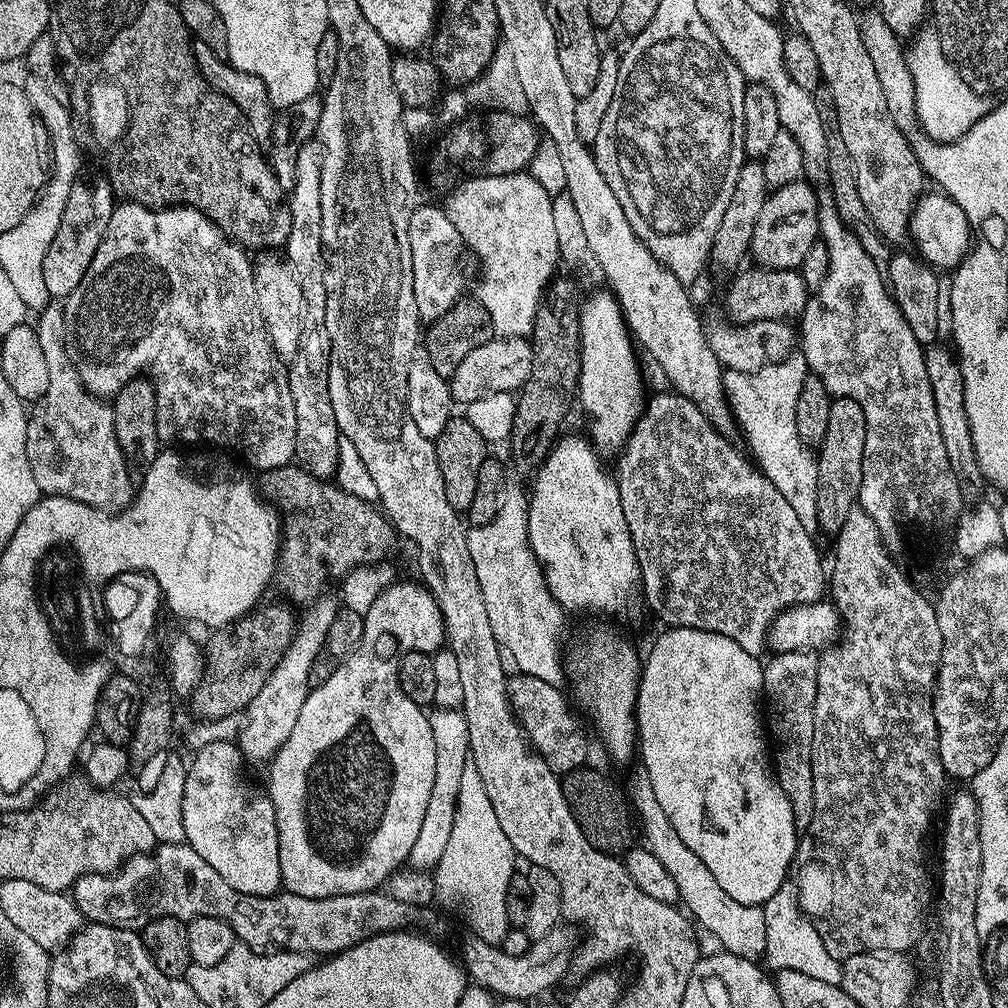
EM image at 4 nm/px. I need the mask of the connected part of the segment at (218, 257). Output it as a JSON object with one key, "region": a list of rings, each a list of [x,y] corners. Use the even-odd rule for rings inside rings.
{"region":[[[131,202],[117,203],[110,214],[110,226],[98,246],[98,254],[94,254],[94,262],[90,262],[82,282],[78,282],[76,289],[62,304],[66,354],[78,370],[82,386],[86,386],[86,390],[92,396],[115,398],[122,386],[126,386],[126,382],[145,376],[156,387],[156,425],[161,441],[181,440],[184,443],[181,445],[196,446],[199,445],[196,444],[199,440],[205,440],[208,444],[217,444],[220,447],[217,449],[227,450],[229,453],[237,452],[232,454],[239,457],[249,469],[256,468],[255,470],[260,472],[269,472],[272,468],[293,463],[298,452],[298,422],[294,394],[290,394],[289,365],[278,358],[268,337],[264,319],[260,316],[260,310],[254,306],[256,294],[252,266],[253,261],[249,253],[236,241],[229,240],[224,231],[197,208],[147,208]]]}

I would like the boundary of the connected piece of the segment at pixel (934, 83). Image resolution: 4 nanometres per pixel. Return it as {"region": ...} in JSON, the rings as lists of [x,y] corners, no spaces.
{"region":[[[928,26],[917,31],[912,42],[909,47],[907,45],[906,57],[908,69],[916,83],[916,116],[920,120],[921,128],[931,140],[948,144],[951,140],[964,136],[966,130],[974,126],[974,122],[978,122],[987,114],[989,101],[984,101],[987,99],[974,91],[964,81],[960,71],[948,61],[935,27]]]}

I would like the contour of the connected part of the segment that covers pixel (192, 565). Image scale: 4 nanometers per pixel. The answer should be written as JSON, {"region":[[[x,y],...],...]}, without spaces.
{"region":[[[161,450],[157,454],[151,466],[143,469],[144,481],[141,484],[139,481],[134,499],[123,510],[109,514],[92,508],[90,537],[112,544],[112,548],[124,546],[126,572],[152,576],[160,587],[163,603],[166,608],[168,603],[174,615],[184,620],[197,620],[211,630],[223,630],[253,611],[253,597],[258,588],[248,581],[250,565],[256,557],[277,559],[282,543],[282,520],[277,509],[258,491],[257,481],[253,477],[251,480],[235,459],[224,454],[203,456],[196,452],[200,450],[180,451],[184,452]]]}

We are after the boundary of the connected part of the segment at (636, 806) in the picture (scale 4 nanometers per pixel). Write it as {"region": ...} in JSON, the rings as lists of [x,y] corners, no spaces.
{"region":[[[643,770],[637,771],[637,776],[632,780],[630,804],[638,817],[639,831],[640,828],[644,831],[643,847],[648,848],[666,866],[667,873],[678,886],[680,900],[691,919],[701,929],[704,927],[720,943],[719,947],[723,951],[743,960],[759,961],[766,950],[766,914],[763,907],[734,902],[734,898],[730,898],[722,886],[718,886],[714,874],[706,870],[706,862],[702,862],[702,858],[698,858],[698,854],[694,854],[694,850],[690,850],[690,846],[678,838],[678,830],[674,830],[670,818],[666,818],[666,810],[662,810],[654,794],[654,786],[650,786],[650,778]]]}

